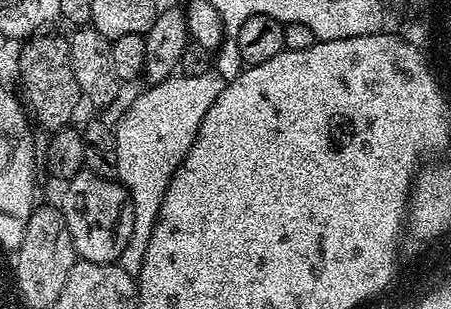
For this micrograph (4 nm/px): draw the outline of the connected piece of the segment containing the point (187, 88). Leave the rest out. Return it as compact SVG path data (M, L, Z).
M213 70L192 76L176 74L160 84L144 87L144 92L124 110L119 125L114 125L117 179L127 189L133 208L132 234L117 263L131 276L138 277L141 262L145 262L145 250L171 176L189 154L189 146L193 146L197 130L201 130L201 118L217 102L224 83Z

